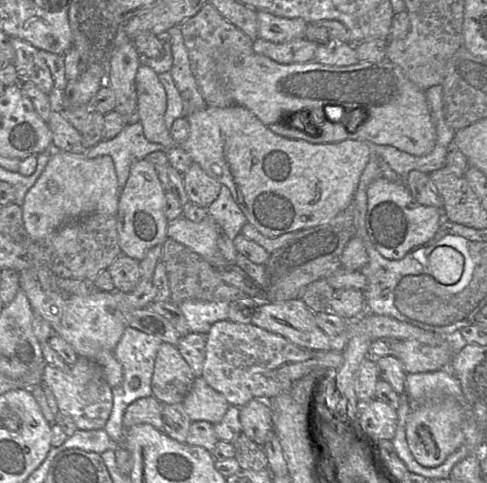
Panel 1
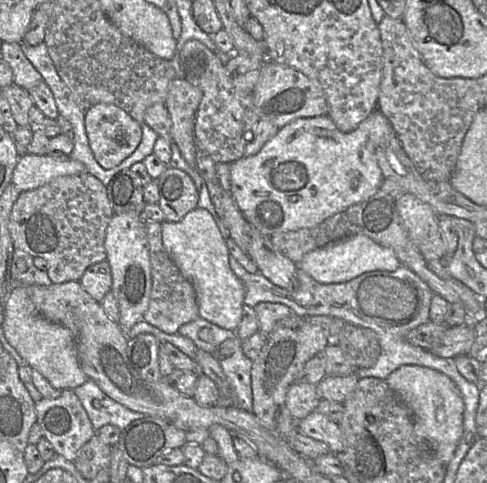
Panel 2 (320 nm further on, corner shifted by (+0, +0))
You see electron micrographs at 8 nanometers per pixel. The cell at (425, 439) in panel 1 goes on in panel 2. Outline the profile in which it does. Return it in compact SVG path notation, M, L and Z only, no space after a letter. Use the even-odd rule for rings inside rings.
M416 365L399 367L385 381L409 407L416 432L431 444L447 466L463 433L464 402L457 386L445 374Z

